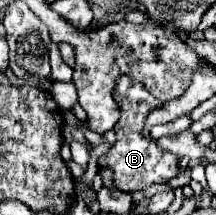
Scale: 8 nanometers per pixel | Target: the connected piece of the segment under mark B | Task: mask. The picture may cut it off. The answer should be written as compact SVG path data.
M119 77L115 87L115 99L121 107L121 119L117 121L117 141L109 149L105 157L99 157L101 167L111 167L115 173L115 187L121 191L143 191L155 183L167 183L169 179L177 177L177 163L179 157L173 153L165 153L157 149L153 139L143 139L141 129L145 125L145 117L151 109L159 107L159 101L153 99L153 95L139 83L129 77Z

